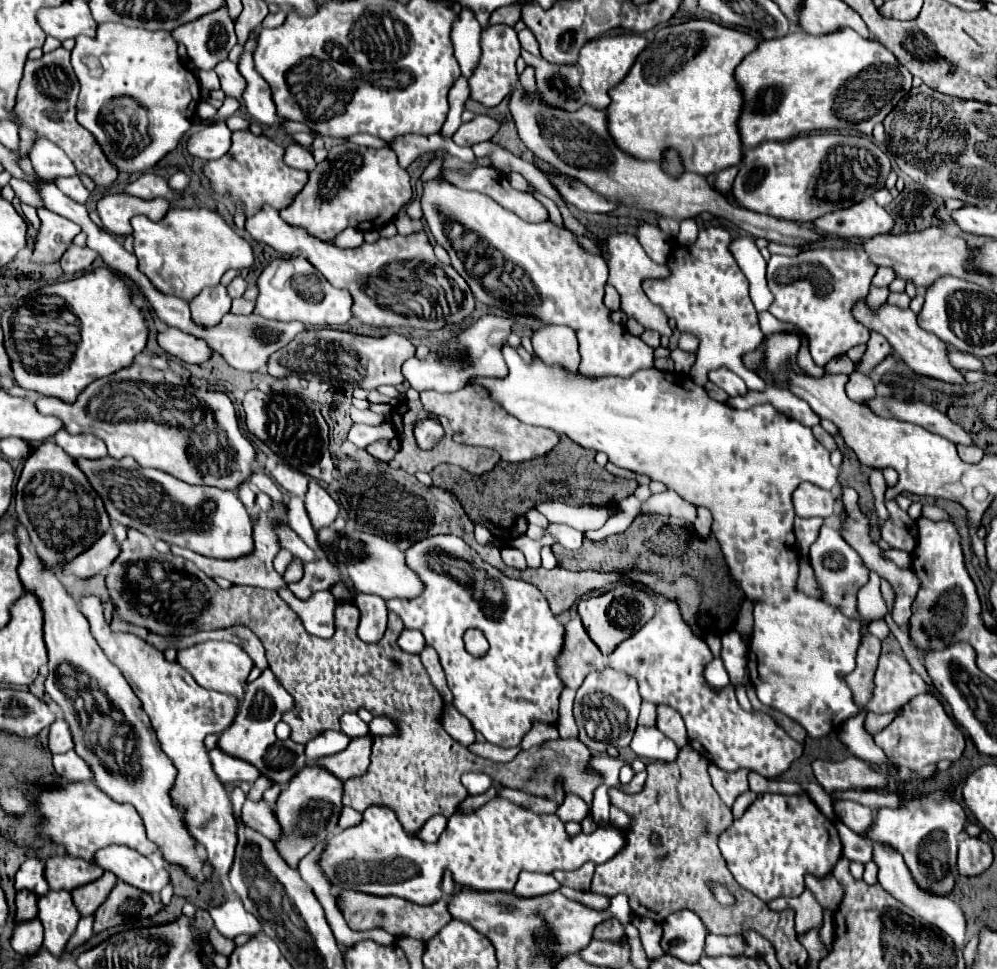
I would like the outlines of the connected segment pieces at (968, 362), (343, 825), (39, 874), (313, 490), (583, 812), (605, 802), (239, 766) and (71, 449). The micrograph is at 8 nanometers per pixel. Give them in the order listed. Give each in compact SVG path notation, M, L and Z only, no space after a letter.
M949 347L949 361L957 367L965 367L965 369L973 369L973 371L981 371L981 359L969 355L969 353L961 353L961 351L955 351L954 348Z
M343 807L337 826L340 830L344 830L348 827L359 824L361 820L361 813L351 809L351 807Z
M27 859L15 875L15 891L27 889L27 891L35 893L37 897L43 897L49 891L45 885L45 879L43 879L43 867L45 867L45 861Z
M317 481L309 483L309 491L305 495L305 509L315 529L333 525L339 511L337 503L329 497L329 493Z
M567 793L564 797L564 801L561 806L557 809L556 815L561 819L561 821L583 821L587 815L589 815L589 805L573 795L573 793Z
M601 785L594 791L594 797L591 808L591 818L597 825L609 823L609 789L610 787L607 787L606 785Z
M211 749L209 751L209 757L211 757L211 765L213 765L213 771L217 773L219 781L223 785L231 783L231 781L255 781L259 777L257 769L253 769L253 765L241 761L241 759L235 759L235 757L229 757L227 753L221 753L221 749Z
M57 431L53 435L55 443L71 457L87 457L87 459L99 459L107 455L105 443L95 435L71 435L67 431Z

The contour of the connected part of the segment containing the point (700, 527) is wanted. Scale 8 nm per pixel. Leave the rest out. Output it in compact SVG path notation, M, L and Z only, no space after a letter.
M697 509L697 519L693 521L693 527L697 531L699 537L707 537L709 535L709 525L711 525L711 513L707 509Z

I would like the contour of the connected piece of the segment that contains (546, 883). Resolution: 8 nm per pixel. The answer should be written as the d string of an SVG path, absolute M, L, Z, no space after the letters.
M521 873L513 893L517 897L539 897L557 889L559 889L559 883L551 875L545 877L539 873Z

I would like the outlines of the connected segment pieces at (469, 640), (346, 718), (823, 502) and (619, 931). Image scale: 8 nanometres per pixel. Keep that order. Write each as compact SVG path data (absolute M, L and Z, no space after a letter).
M469 629L465 633L465 649L475 657L483 657L489 651L489 643L479 629Z
M345 713L345 715L341 717L341 729L345 729L345 733L351 735L351 739L355 739L355 737L365 737L365 735L369 733L367 723L363 723L357 713Z
M799 485L793 493L793 505L795 505L795 513L803 519L809 517L829 517L835 509L835 497L825 491L825 489L817 489L815 485Z
M611 917L611 919L605 919L601 925L595 927L593 931L593 939L601 939L601 941L611 941L611 943L621 943L623 939L623 925Z

